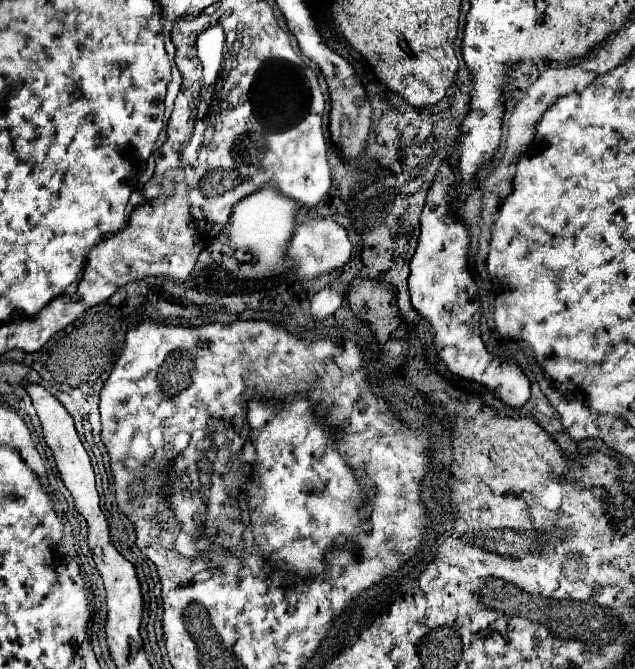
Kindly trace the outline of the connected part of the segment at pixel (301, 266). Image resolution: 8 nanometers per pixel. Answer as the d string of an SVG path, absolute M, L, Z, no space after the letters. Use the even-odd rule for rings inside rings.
M323 218L323 222L299 222L295 236L289 244L287 258L297 262L295 274L297 278L315 278L323 272L329 272L333 268L341 268L351 258L351 242L347 238L347 232L343 226L331 222L329 218Z

